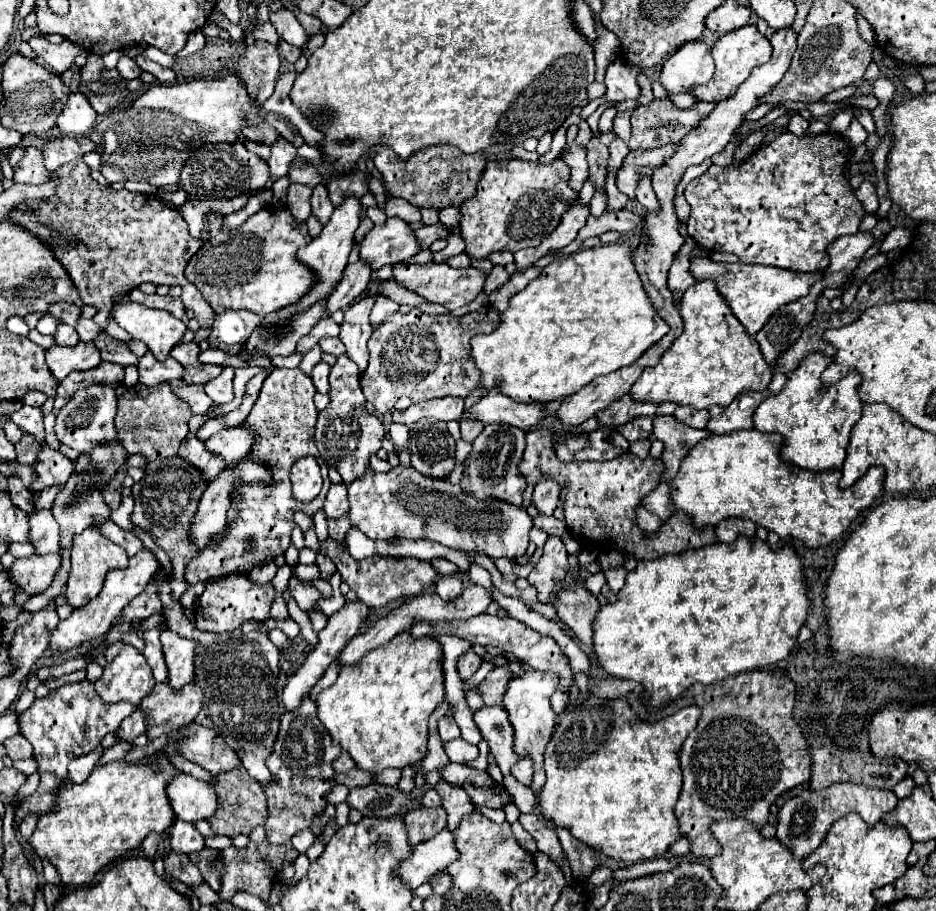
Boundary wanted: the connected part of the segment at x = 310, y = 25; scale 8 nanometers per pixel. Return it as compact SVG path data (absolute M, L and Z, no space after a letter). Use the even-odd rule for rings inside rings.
M292 6L292 8L288 8L288 10L298 18L298 22L300 22L304 28L308 28L308 32L310 32L310 34L316 34L316 32L322 28L322 24L320 24L314 16L304 14L304 12L300 12L300 10L298 10L298 8L294 8L294 6Z

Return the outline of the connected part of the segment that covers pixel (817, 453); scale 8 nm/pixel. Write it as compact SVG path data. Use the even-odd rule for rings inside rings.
M812 356L812 358L804 360L804 364L788 376L784 390L776 396L768 396L754 412L754 428L758 432L766 432L766 434L776 432L782 436L780 458L786 460L788 464L794 464L794 466L806 468L806 470L814 470L814 472L842 470L850 430L862 416L862 402L856 392L856 388L860 384L860 374L850 372L846 378L842 378L838 384L834 384L834 388L828 390L828 388L822 388L822 380L820 380L820 376L828 364L832 364L832 358L828 358L828 356Z

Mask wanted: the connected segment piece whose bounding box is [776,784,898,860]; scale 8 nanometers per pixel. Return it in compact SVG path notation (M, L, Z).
M832 784L832 788L826 790L804 790L800 796L786 800L780 808L776 840L780 840L780 844L788 848L792 856L796 856L796 860L804 860L818 848L818 844L828 834L828 828L842 816L856 812L868 824L868 828L872 828L886 812L896 806L896 802L898 800L894 792L876 792L860 784Z

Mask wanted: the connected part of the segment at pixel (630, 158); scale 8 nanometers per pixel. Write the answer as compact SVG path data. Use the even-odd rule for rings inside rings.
M666 144L662 148L656 150L630 150L628 156L622 160L622 166L616 172L616 184L618 190L628 194L630 198L634 198L634 190L636 184L640 180L640 176L650 176L650 172L654 172L660 164L664 164L664 160L668 156L672 156L676 144Z

